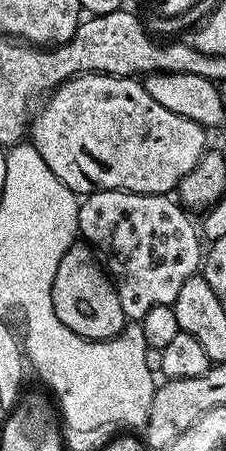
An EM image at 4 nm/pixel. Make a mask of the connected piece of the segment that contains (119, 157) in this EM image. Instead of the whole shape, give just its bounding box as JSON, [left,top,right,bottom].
[30,73,209,195]

